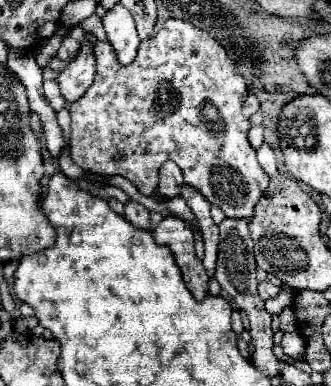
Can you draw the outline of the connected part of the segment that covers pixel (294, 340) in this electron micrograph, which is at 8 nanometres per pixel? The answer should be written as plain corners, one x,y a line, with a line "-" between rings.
284,332
284,338
282,338
280,346
282,346
284,354
290,356
290,358
306,356
306,344
304,344
300,332

